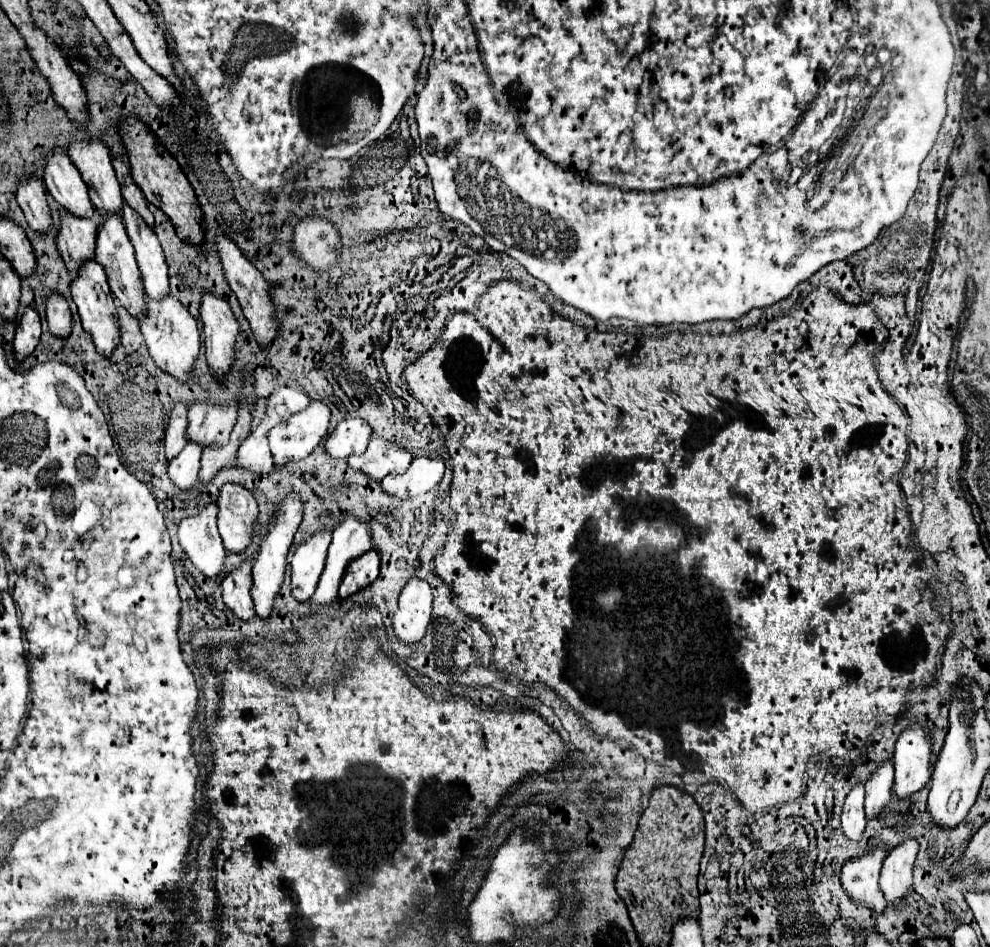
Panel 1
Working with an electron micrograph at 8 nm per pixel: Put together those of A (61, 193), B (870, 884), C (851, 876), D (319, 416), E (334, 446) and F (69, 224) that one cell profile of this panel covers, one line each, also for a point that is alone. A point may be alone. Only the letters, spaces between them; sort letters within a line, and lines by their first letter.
A
B C
D
E
F

